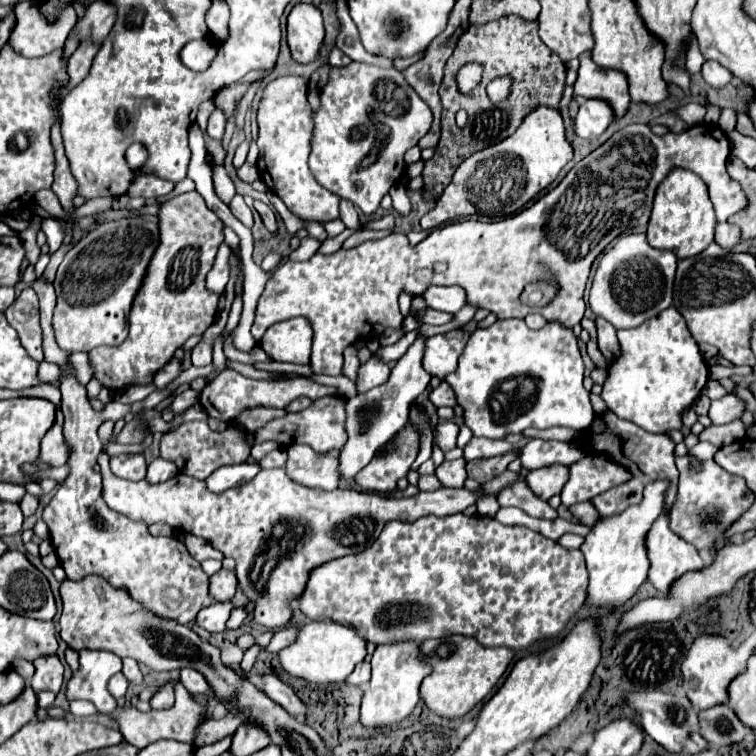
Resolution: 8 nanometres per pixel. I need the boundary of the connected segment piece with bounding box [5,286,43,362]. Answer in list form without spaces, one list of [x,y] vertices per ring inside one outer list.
[[[31,286],[23,288],[11,308],[5,312],[7,322],[17,330],[23,348],[37,362],[43,360],[41,326],[39,326],[39,299]]]

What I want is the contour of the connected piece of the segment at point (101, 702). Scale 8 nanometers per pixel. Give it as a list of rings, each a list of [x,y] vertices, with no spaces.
[[[79,650],[81,668],[73,672],[67,684],[67,698],[91,700],[99,714],[111,714],[115,710],[115,698],[109,694],[107,682],[122,671],[122,660],[105,650]]]

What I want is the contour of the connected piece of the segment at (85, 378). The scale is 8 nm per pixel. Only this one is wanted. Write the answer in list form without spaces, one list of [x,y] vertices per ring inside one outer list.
[[[71,354],[71,356],[69,356],[69,362],[71,362],[71,366],[67,366],[67,368],[71,368],[71,374],[75,374],[75,378],[77,378],[83,386],[87,386],[87,382],[91,380],[91,368],[87,366],[85,356]]]

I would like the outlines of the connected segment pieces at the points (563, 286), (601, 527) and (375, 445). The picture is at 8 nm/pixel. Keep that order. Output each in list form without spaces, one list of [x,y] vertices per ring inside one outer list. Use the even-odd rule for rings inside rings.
[[[647,124],[627,126],[615,132],[603,146],[593,150],[579,164],[575,164],[575,168],[569,170],[569,174],[561,180],[557,188],[549,190],[535,204],[531,204],[521,214],[515,214],[511,218],[489,222],[467,218],[433,230],[417,246],[411,246],[405,234],[389,234],[387,238],[369,240],[351,250],[341,248],[335,254],[317,252],[307,262],[289,260],[287,264],[277,268],[271,280],[267,282],[257,304],[255,324],[251,328],[251,334],[255,338],[261,338],[265,334],[259,340],[259,344],[277,362],[309,364],[309,356],[311,356],[313,372],[329,374],[329,376],[343,376],[343,353],[348,346],[355,344],[363,336],[379,338],[383,336],[387,328],[401,328],[401,314],[399,314],[399,304],[397,304],[397,298],[401,292],[407,292],[409,296],[417,296],[417,294],[423,294],[431,286],[453,286],[453,284],[463,286],[467,290],[469,304],[487,308],[489,312],[497,314],[503,320],[525,318],[527,314],[537,312],[545,320],[559,320],[563,322],[563,326],[573,328],[575,324],[581,322],[583,312],[585,312],[583,290],[585,290],[585,282],[589,278],[593,260],[621,232],[637,228],[637,226],[645,226],[649,222],[655,188],[673,166],[687,168],[703,178],[703,182],[709,188],[711,202],[715,206],[717,222],[727,222],[729,216],[733,216],[743,206],[747,206],[747,200],[739,182],[735,182],[727,174],[729,154],[731,154],[731,148],[729,148],[727,136],[719,128],[715,134],[713,128],[709,128],[707,124],[691,126],[689,130],[679,132],[679,134],[669,132],[665,136],[655,136]],[[531,282],[557,282],[559,284],[557,296],[539,310],[531,310],[529,306],[523,306],[519,302],[519,294]]]
[[[663,480],[647,484],[647,492],[643,492],[643,502],[639,506],[629,506],[625,512],[617,516],[599,520],[593,526],[593,530],[587,534],[585,544],[581,546],[589,570],[589,588],[585,600],[587,606],[593,608],[609,606],[611,610],[617,610],[625,606],[625,602],[631,600],[633,594],[639,590],[639,586],[647,580],[649,562],[647,562],[643,538],[651,528],[651,522],[655,522],[655,518],[661,514],[665,490],[667,490],[667,482]]]
[[[419,334],[415,338],[415,342],[405,352],[405,356],[391,370],[391,378],[387,380],[387,384],[377,386],[375,390],[369,390],[365,394],[357,394],[357,396],[347,400],[349,440],[339,452],[339,474],[343,478],[353,478],[363,466],[367,466],[371,462],[375,452],[381,446],[385,446],[403,428],[403,424],[409,418],[411,404],[429,386],[431,376],[421,366],[423,352],[425,352],[425,342],[427,342],[427,336],[423,336],[423,334]]]

